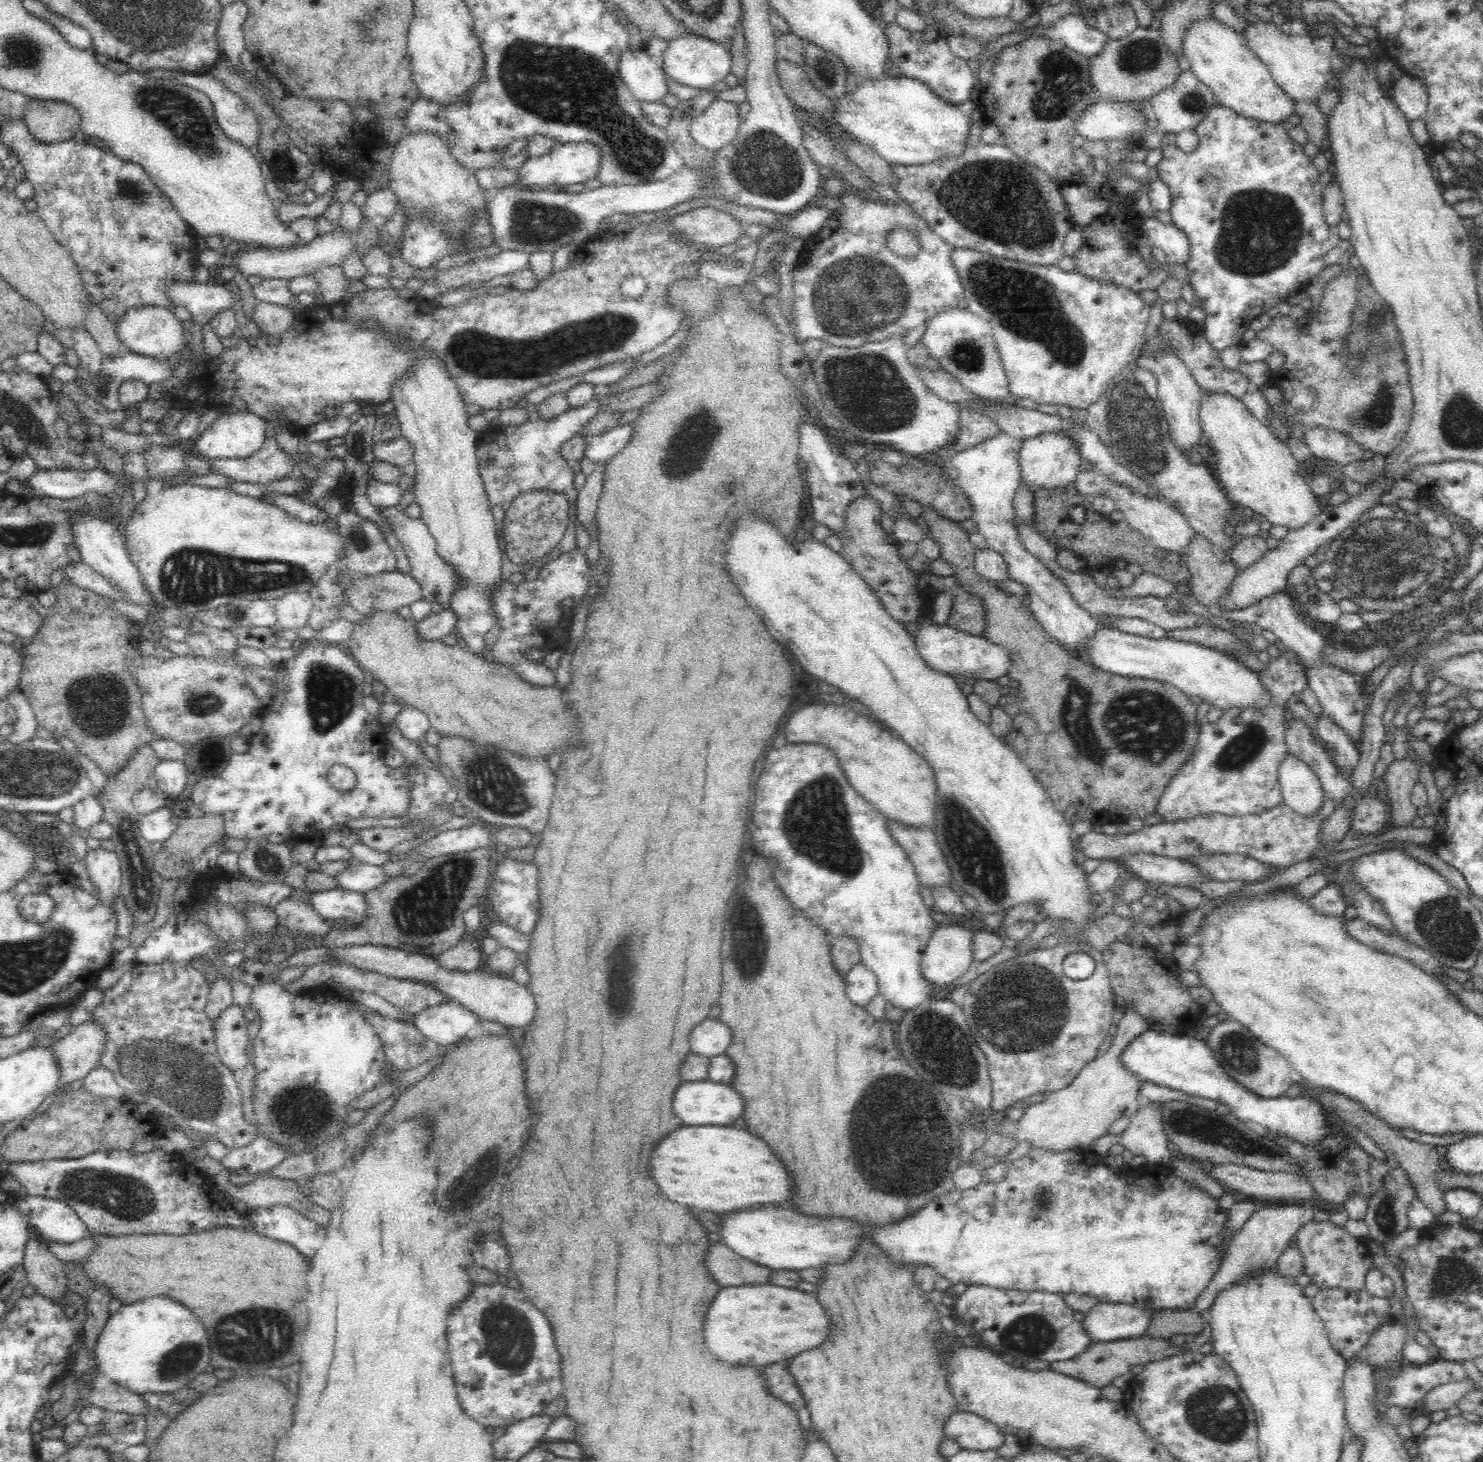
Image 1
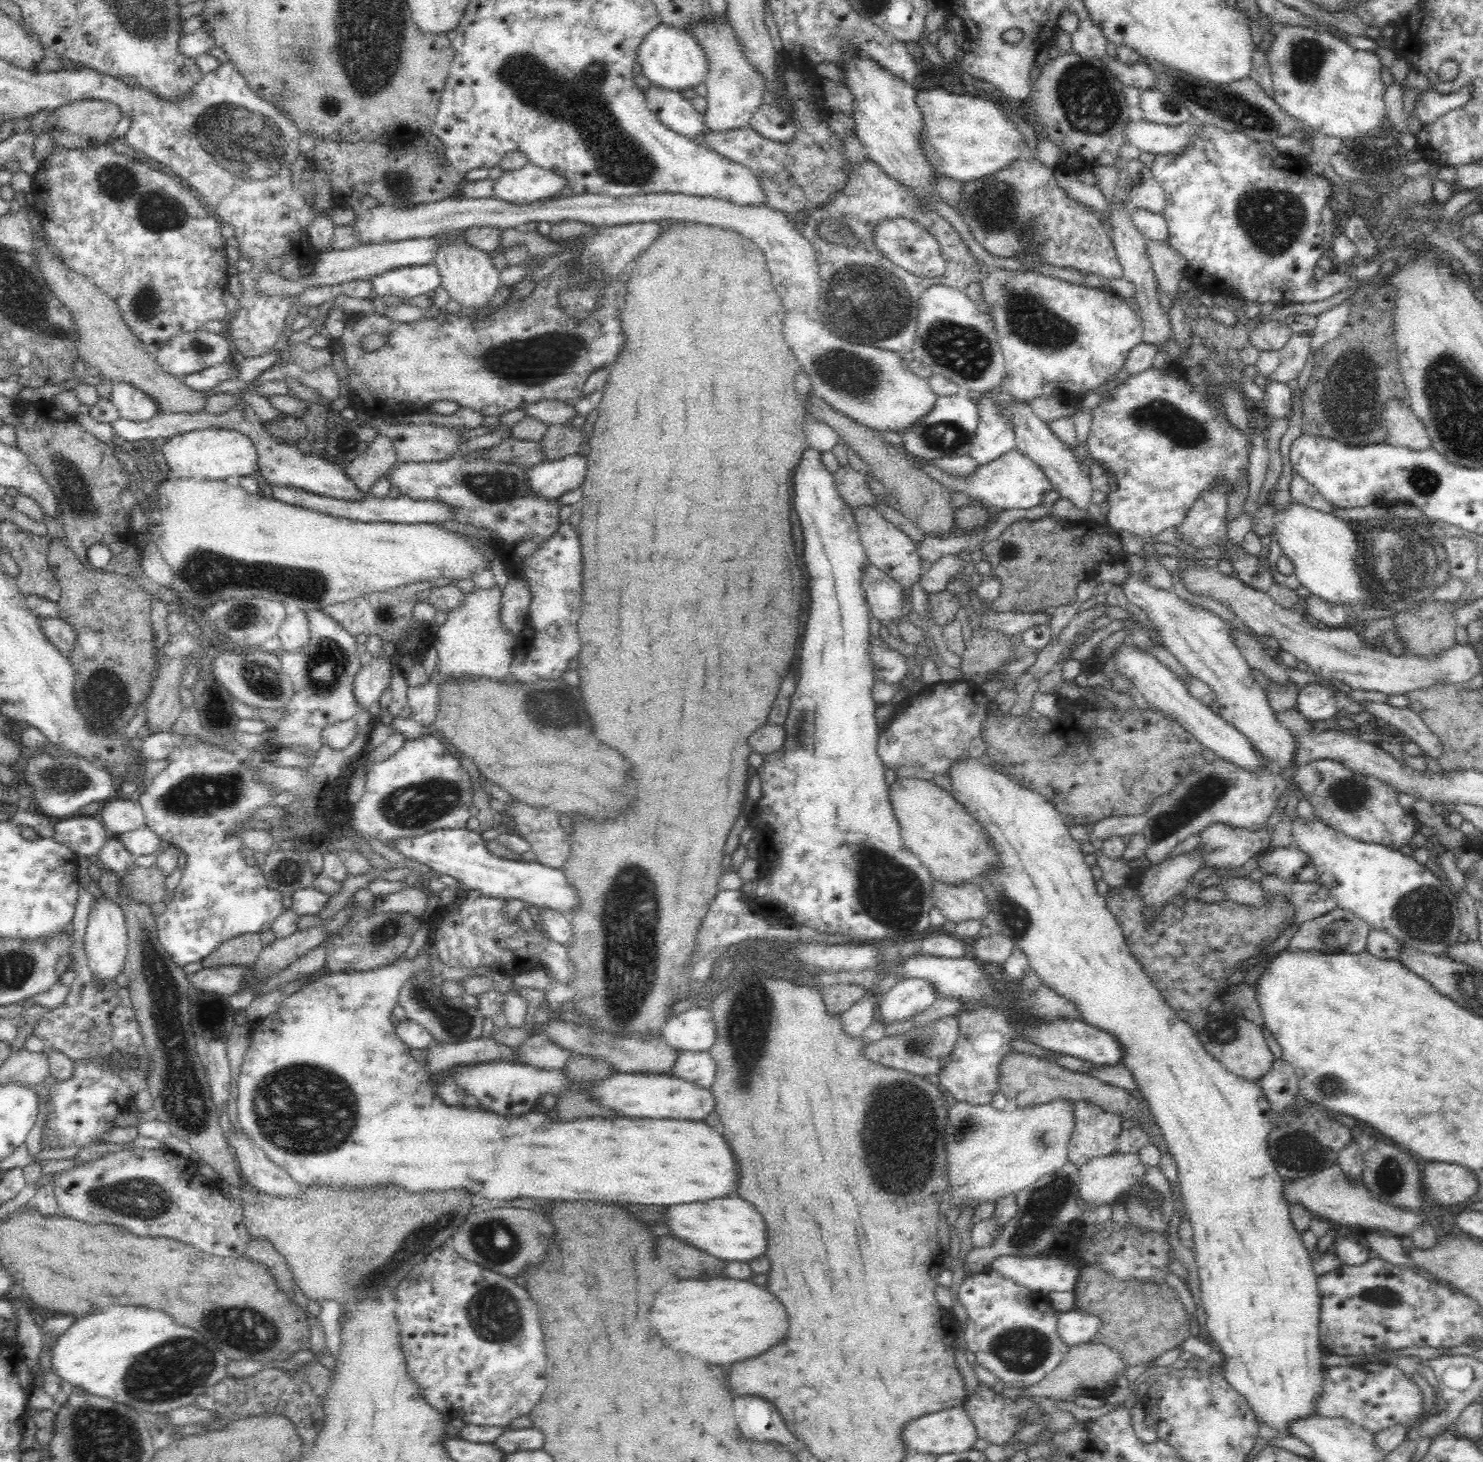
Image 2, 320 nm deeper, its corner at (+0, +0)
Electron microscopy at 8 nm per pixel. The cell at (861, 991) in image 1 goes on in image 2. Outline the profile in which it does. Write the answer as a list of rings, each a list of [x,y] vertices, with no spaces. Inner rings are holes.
[[[866,993],[857,1003],[841,1014],[842,1031],[850,1037],[862,1037],[876,1019],[876,993]]]

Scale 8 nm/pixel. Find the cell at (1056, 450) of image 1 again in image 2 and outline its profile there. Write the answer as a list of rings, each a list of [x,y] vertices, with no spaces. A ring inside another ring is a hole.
[[[1010,449],[1010,452],[998,456],[996,460],[988,464],[980,464],[976,470],[972,470],[966,476],[954,476],[942,468],[928,461],[917,461],[920,468],[934,481],[938,481],[949,493],[964,493],[971,501],[981,506],[996,507],[1000,510],[1026,509],[1040,505],[1042,498],[1051,489],[1051,484],[1042,469],[1024,456],[1018,449]]]

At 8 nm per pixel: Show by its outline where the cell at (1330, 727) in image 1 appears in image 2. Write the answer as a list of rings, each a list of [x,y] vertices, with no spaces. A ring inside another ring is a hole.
[[[1308,682],[1299,688],[1297,711],[1310,721],[1328,721],[1337,713],[1337,696],[1334,688],[1320,682]]]

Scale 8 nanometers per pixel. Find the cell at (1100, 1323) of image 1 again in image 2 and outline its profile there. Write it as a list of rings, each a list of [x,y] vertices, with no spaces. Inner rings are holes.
[[[1072,1310],[1060,1314],[1056,1333],[1069,1347],[1088,1343],[1101,1328],[1102,1322],[1092,1314]]]

